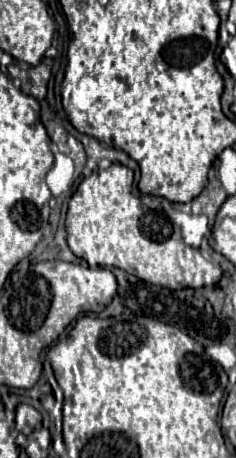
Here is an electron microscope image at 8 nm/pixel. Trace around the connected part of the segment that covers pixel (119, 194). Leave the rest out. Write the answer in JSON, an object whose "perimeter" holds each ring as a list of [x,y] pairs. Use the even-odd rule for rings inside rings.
{"perimeter":[[[113,163],[109,169],[95,169],[89,177],[85,177],[77,191],[73,193],[67,209],[67,243],[73,255],[85,259],[91,267],[117,267],[123,269],[147,283],[169,287],[173,291],[181,289],[199,289],[205,285],[205,265],[207,259],[199,253],[199,249],[187,247],[181,239],[181,229],[173,227],[169,217],[161,211],[161,207],[149,207],[141,199],[133,195],[133,171],[121,163]]]}

